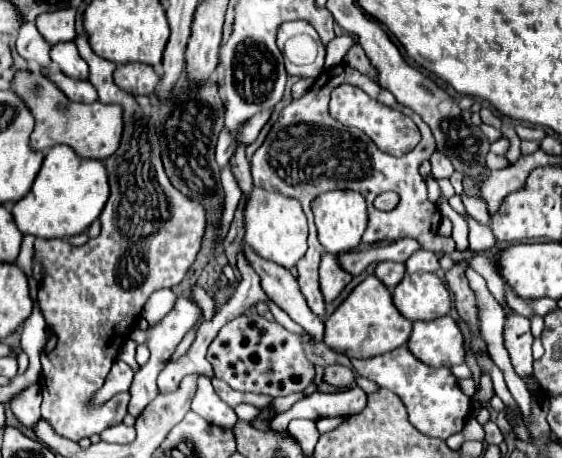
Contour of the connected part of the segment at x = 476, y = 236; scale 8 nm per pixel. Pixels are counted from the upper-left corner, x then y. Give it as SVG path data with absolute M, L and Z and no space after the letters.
M469 217L467 223L471 229L471 233L469 233L469 249L471 251L489 251L491 247L497 245L497 239L493 237L491 229L479 225L473 217Z

